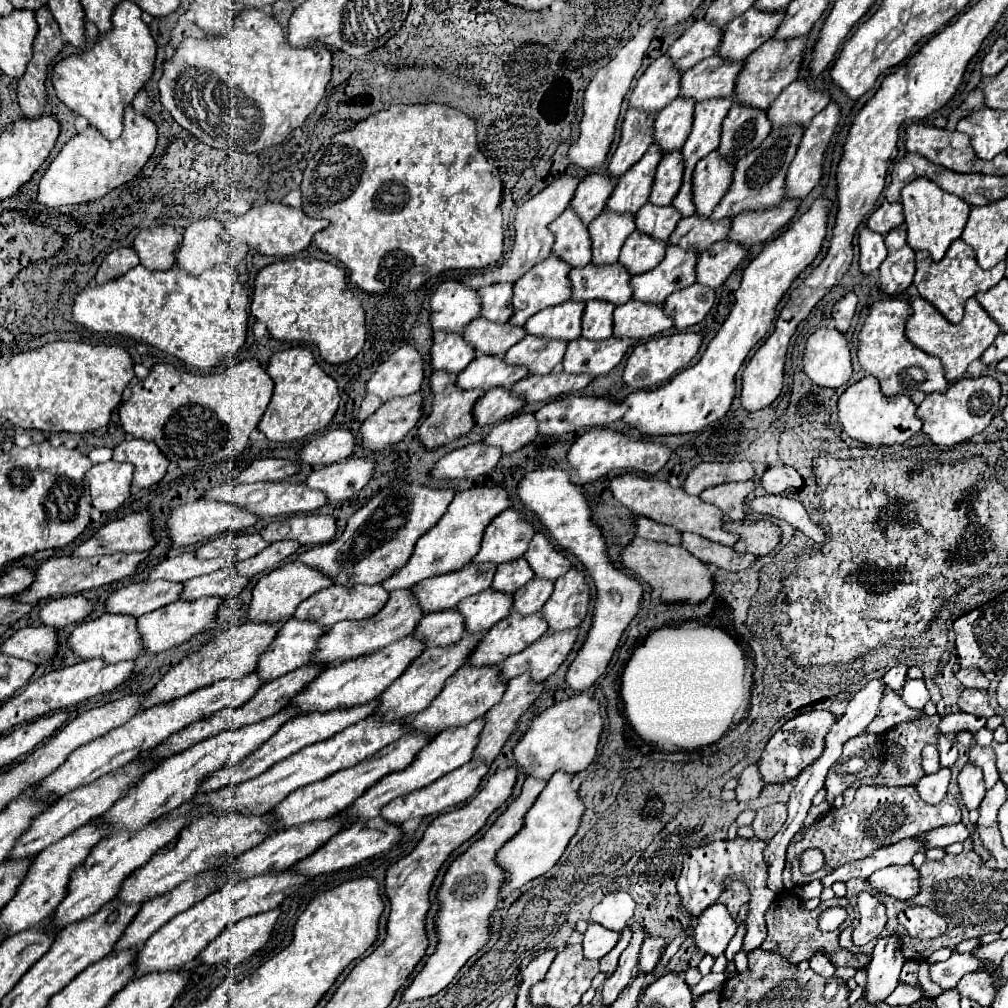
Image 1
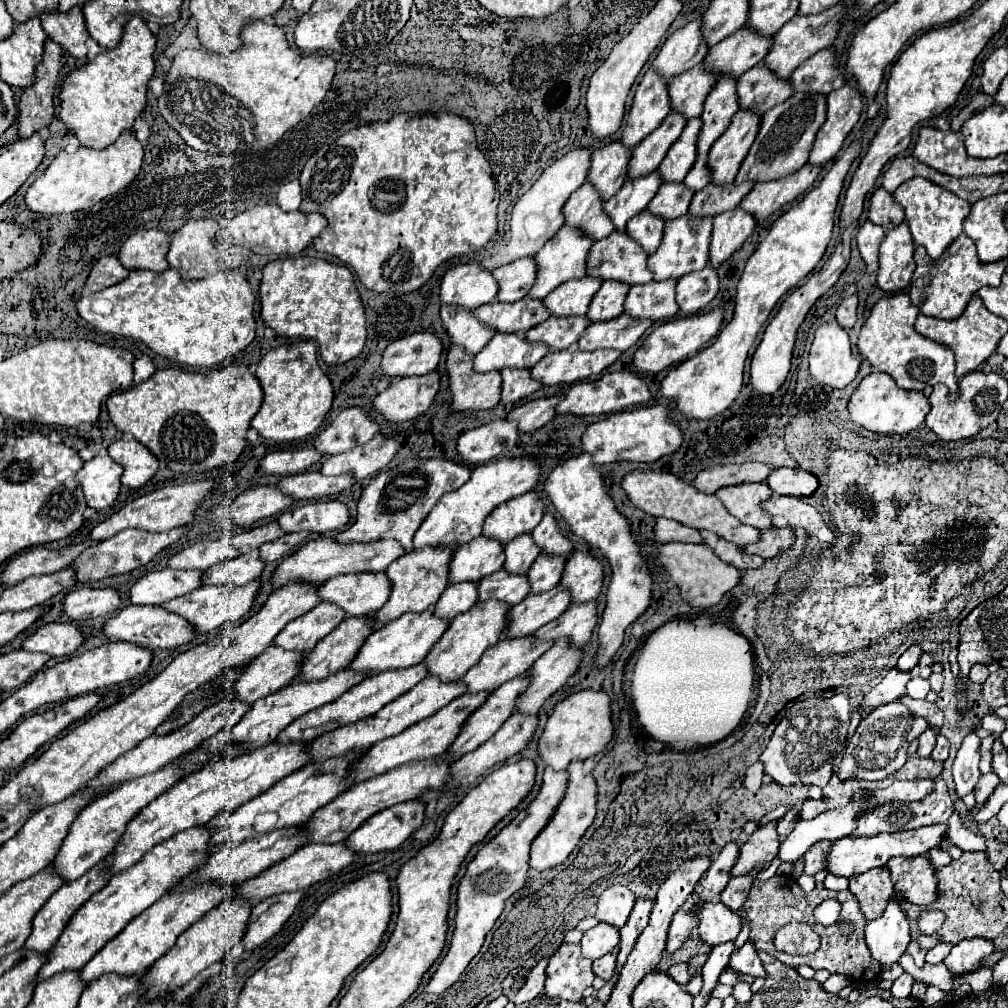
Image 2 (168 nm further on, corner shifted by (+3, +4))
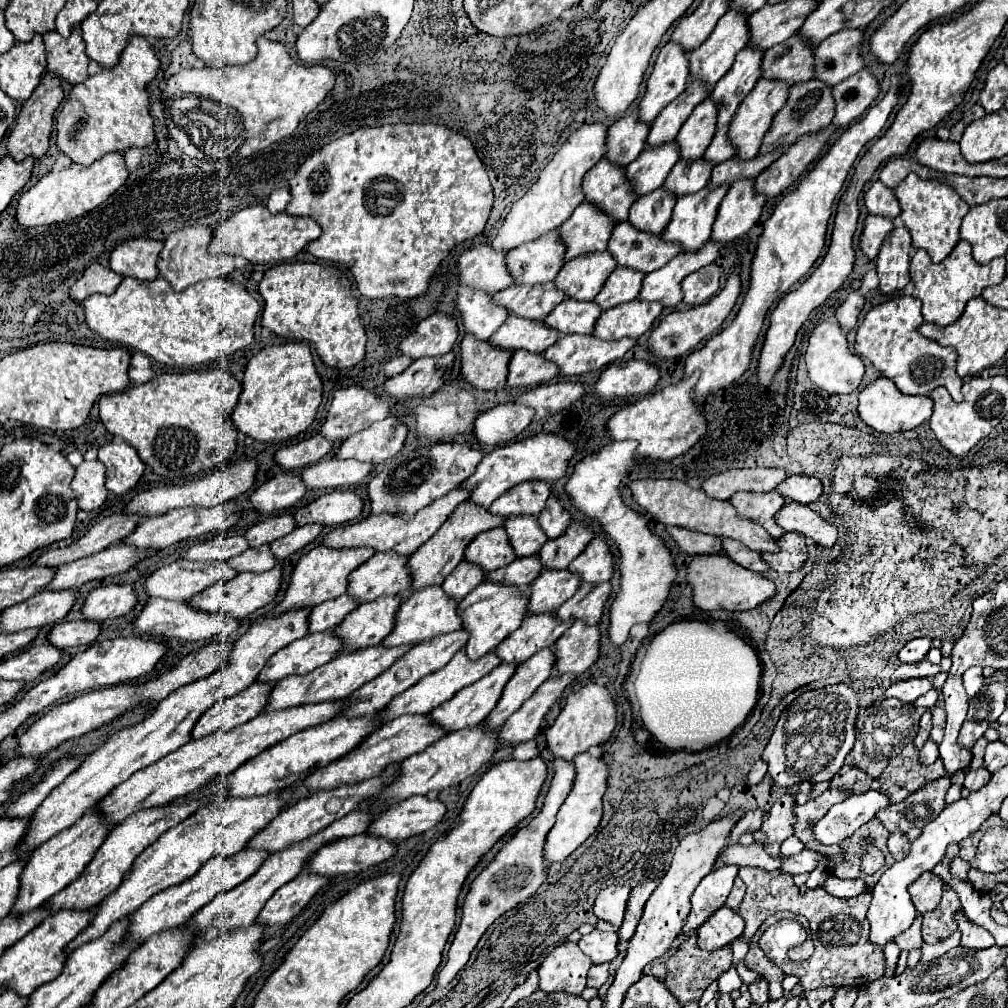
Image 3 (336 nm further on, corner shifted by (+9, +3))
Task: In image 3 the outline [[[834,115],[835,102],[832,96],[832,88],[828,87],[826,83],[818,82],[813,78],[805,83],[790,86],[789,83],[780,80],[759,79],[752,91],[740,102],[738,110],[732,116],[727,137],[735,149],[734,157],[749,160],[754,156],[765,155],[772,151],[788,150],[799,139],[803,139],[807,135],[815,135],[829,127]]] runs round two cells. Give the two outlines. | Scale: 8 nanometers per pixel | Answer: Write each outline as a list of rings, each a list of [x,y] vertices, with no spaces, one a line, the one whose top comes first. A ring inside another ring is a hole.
[[[815,78],[790,86],[789,95],[784,107],[775,113],[771,127],[764,134],[763,142],[757,156],[777,150],[788,150],[799,139],[816,133],[829,127],[835,115],[835,102],[832,96],[832,88],[826,83],[818,82]]]
[[[759,79],[757,81],[752,91],[740,102],[738,110],[732,116],[727,137],[735,149],[734,157],[749,160],[757,156],[764,134],[767,134],[768,128],[771,127],[775,113],[784,107],[789,90],[790,84],[780,80]]]

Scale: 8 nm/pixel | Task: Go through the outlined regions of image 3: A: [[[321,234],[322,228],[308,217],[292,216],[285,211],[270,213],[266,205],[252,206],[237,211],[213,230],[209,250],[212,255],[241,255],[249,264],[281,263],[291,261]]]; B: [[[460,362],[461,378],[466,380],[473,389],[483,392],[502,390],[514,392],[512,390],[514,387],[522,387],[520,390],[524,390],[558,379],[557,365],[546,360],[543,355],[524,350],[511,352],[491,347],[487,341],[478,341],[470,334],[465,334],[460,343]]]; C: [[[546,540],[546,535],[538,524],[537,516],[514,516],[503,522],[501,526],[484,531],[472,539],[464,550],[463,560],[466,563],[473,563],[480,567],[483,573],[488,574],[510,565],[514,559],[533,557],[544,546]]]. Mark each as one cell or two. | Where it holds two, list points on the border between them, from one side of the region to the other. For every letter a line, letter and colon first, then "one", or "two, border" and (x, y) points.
A: one
B: two, border (513, 352), (507, 362), (505, 389)
C: two, border (502, 525), (513, 553), (517, 557)

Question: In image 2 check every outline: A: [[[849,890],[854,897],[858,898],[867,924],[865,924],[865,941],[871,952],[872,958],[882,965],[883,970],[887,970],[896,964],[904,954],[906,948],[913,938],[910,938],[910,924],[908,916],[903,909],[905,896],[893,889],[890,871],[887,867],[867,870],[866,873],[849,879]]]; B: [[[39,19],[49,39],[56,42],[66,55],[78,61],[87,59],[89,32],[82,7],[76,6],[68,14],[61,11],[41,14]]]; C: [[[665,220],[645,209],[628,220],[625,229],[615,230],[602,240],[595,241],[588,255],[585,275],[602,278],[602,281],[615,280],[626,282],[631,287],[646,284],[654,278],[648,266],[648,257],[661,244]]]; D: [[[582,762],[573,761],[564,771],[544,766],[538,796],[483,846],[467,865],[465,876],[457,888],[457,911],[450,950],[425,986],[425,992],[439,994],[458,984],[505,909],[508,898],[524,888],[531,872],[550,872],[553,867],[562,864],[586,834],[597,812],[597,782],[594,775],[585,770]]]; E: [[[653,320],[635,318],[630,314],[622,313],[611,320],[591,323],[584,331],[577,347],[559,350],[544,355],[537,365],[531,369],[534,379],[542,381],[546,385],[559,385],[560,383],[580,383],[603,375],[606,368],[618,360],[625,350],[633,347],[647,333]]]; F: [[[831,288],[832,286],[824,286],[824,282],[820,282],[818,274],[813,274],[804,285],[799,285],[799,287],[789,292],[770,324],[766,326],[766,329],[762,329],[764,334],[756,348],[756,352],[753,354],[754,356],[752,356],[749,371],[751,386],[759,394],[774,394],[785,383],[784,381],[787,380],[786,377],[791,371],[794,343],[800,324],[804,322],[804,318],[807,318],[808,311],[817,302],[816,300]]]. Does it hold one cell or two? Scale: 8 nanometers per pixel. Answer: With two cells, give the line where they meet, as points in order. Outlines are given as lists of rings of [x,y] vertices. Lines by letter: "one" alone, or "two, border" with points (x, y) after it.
A: two, border (893, 889), (883, 910), (877, 916), (867, 921)
B: one
C: two, border (626, 229), (637, 242), (649, 254)
D: two, border (567, 770), (568, 783), (565, 793), (545, 828), (531, 842), (528, 861), (530, 872)
E: two, border (577, 346), (586, 350), (614, 348), (622, 353)
F: one

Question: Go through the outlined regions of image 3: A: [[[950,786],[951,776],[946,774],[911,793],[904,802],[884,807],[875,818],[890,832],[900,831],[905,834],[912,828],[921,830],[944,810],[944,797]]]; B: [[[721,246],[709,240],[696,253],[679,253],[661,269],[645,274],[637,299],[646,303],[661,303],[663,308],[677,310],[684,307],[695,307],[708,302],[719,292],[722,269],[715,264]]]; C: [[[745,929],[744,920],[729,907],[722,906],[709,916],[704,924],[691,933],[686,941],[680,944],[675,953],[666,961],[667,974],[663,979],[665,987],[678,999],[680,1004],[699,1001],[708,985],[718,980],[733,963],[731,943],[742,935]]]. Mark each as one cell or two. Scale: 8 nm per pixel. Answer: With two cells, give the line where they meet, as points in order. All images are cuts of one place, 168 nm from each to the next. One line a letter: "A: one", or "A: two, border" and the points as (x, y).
A: one
B: two, border (713, 263), (706, 264), (690, 272), (680, 282), (683, 304)
C: two, border (696, 933), (697, 944), (705, 950), (713, 950), (729, 945)

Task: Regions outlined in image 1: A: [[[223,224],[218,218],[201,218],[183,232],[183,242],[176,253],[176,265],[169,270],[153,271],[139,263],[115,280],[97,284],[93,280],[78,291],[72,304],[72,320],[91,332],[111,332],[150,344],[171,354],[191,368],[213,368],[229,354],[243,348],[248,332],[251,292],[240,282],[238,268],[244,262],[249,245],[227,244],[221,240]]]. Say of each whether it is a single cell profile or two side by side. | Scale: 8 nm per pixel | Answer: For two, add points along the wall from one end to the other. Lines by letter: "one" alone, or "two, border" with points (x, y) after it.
A: two, border (176, 265), (183, 267), (193, 274), (201, 273), (217, 263), (229, 263), (237, 268)

